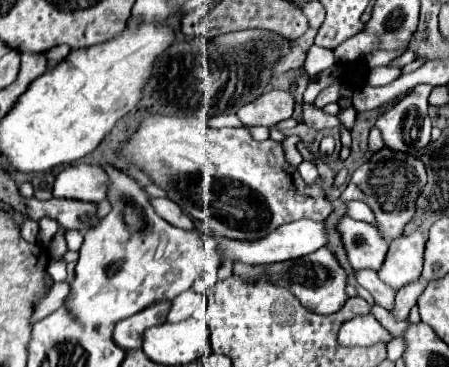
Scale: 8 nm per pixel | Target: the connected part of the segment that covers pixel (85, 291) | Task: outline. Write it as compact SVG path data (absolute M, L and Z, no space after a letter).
M105 166L105 172L111 178L109 202L113 210L99 226L85 234L75 266L75 280L65 300L69 314L85 328L115 326L157 302L171 302L181 292L189 290L193 282L205 274L209 264L203 230L181 230L171 226L157 216L149 204L149 196L137 182L111 166Z

